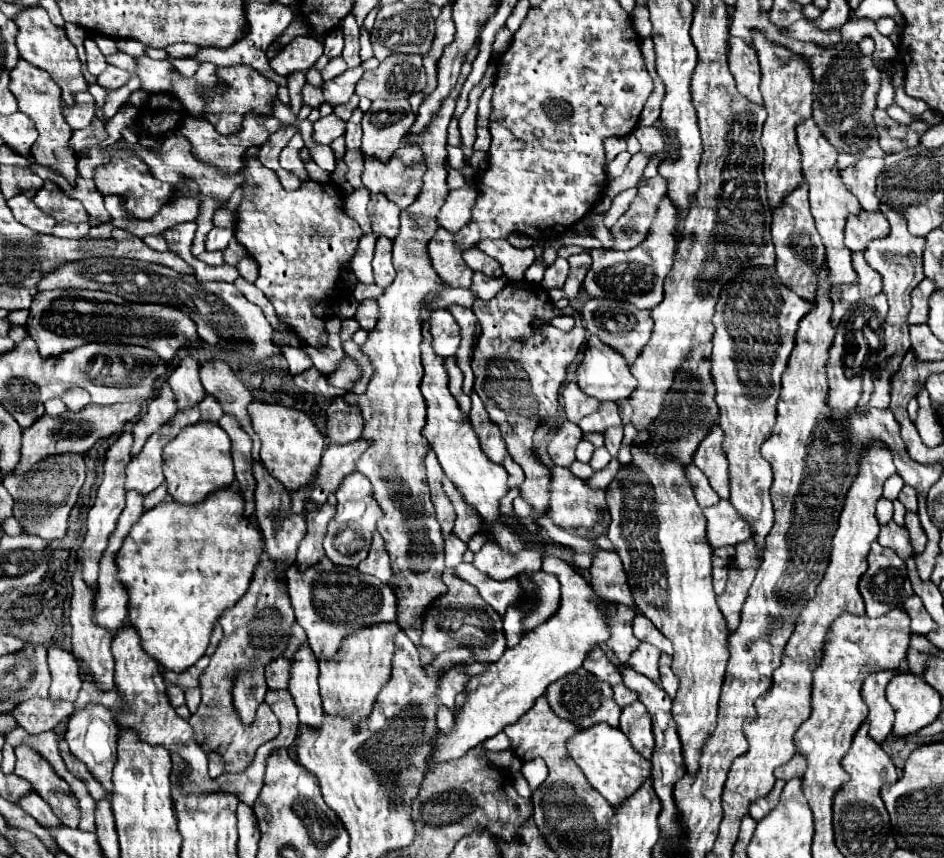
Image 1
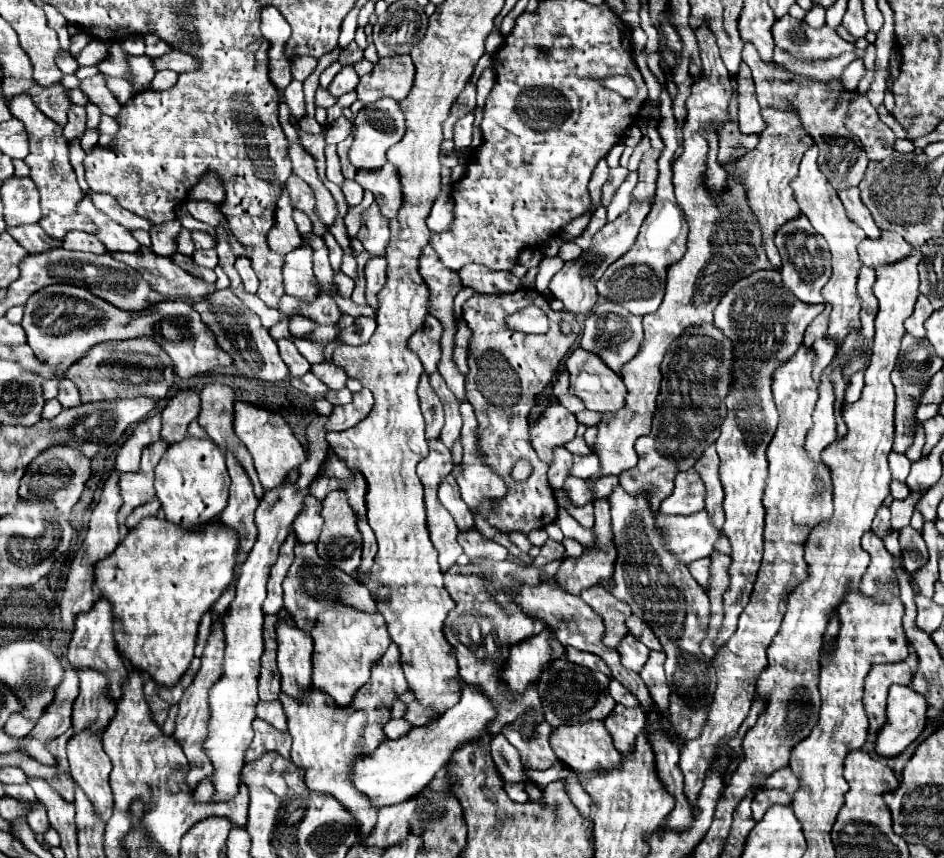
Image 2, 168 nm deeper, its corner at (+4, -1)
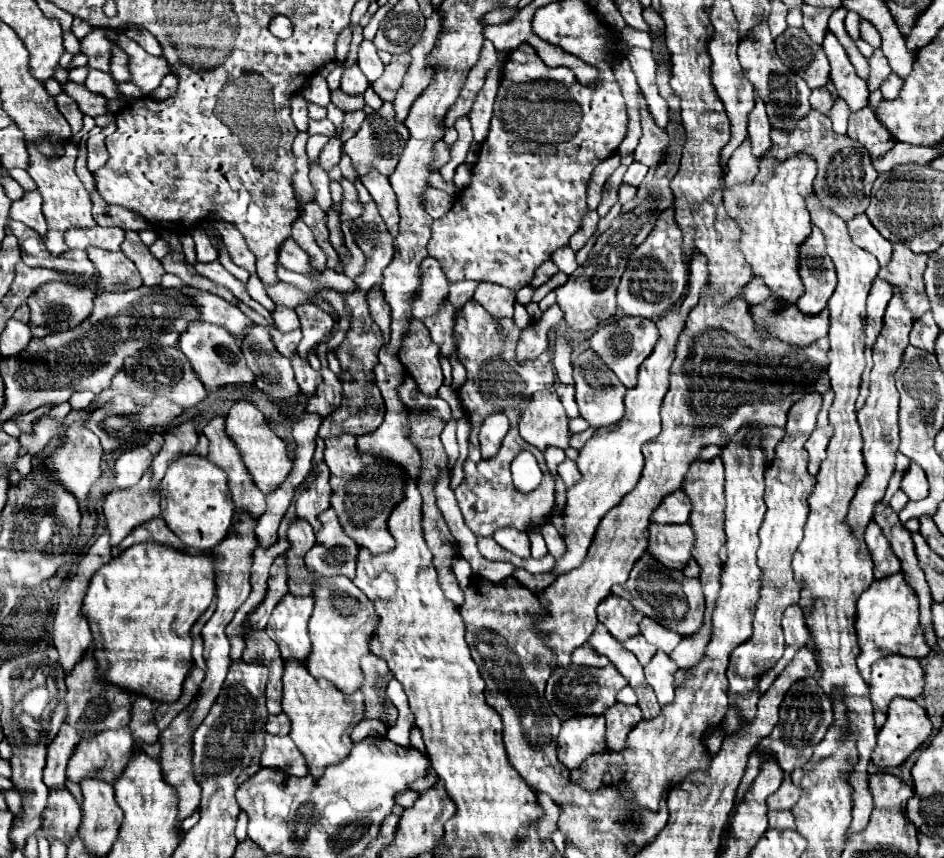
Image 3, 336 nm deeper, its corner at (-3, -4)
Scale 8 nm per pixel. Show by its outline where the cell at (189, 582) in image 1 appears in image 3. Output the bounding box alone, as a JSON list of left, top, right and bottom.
[82,542,216,702]

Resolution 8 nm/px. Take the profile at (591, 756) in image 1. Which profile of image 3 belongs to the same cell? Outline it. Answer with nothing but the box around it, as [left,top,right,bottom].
[558,716,606,768]

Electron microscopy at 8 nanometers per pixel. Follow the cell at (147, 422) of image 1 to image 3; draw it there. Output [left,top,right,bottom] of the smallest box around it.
[114,432,162,488]

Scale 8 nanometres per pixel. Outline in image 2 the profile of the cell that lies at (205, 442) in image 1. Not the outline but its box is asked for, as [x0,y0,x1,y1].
[155,437,229,531]

